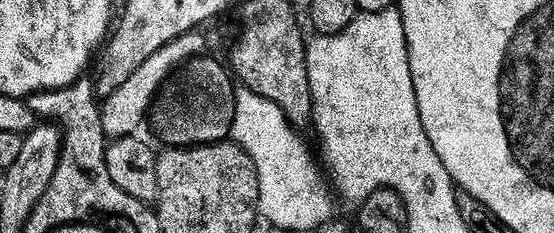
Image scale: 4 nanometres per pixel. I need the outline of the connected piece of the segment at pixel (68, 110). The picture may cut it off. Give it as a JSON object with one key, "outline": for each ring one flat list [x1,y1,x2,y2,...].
{"outline":[[78,82,70,88,63,88,59,91,37,93,28,97,27,100,31,112,38,119,53,124,63,124,66,128,64,128,67,133,63,140,64,152,62,153,60,166,57,168,59,178,83,178,83,176,103,178,103,169,106,168,106,150,109,142,104,134,99,96,94,85,83,85]]}

